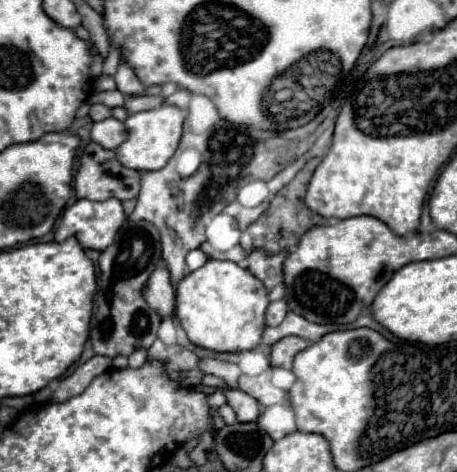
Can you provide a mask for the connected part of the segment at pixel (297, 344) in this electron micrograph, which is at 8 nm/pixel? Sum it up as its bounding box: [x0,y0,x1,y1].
[271,337,309,369]

